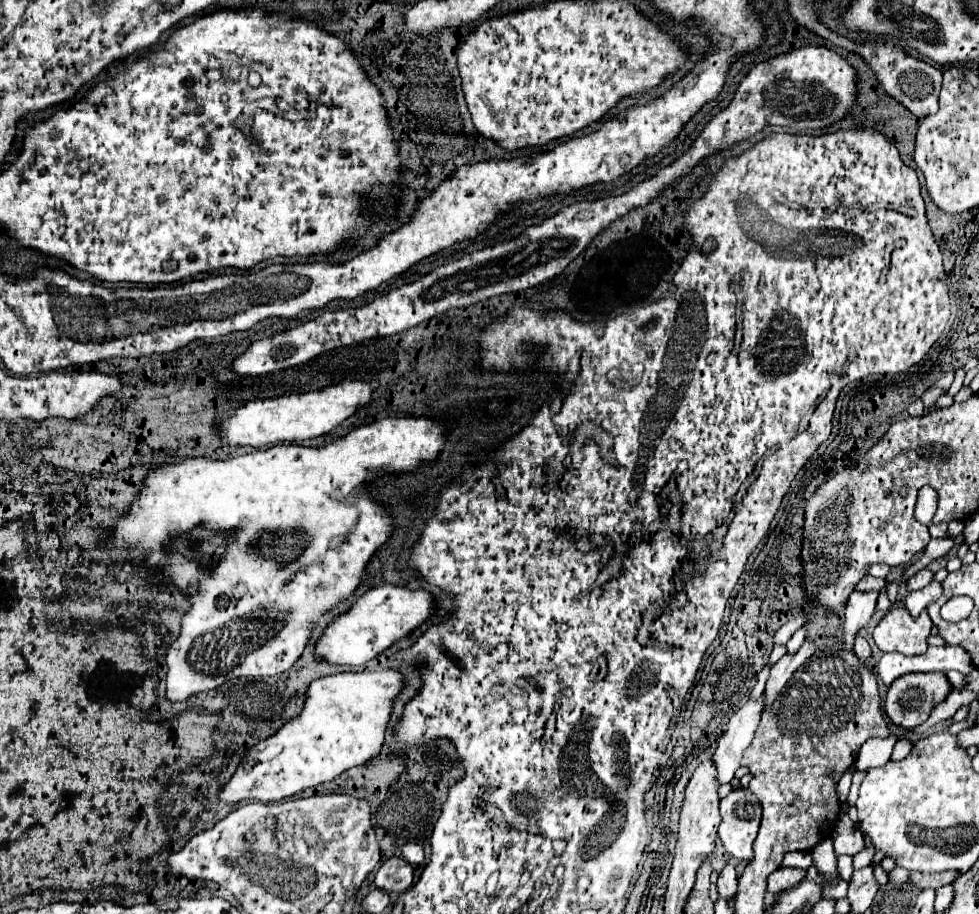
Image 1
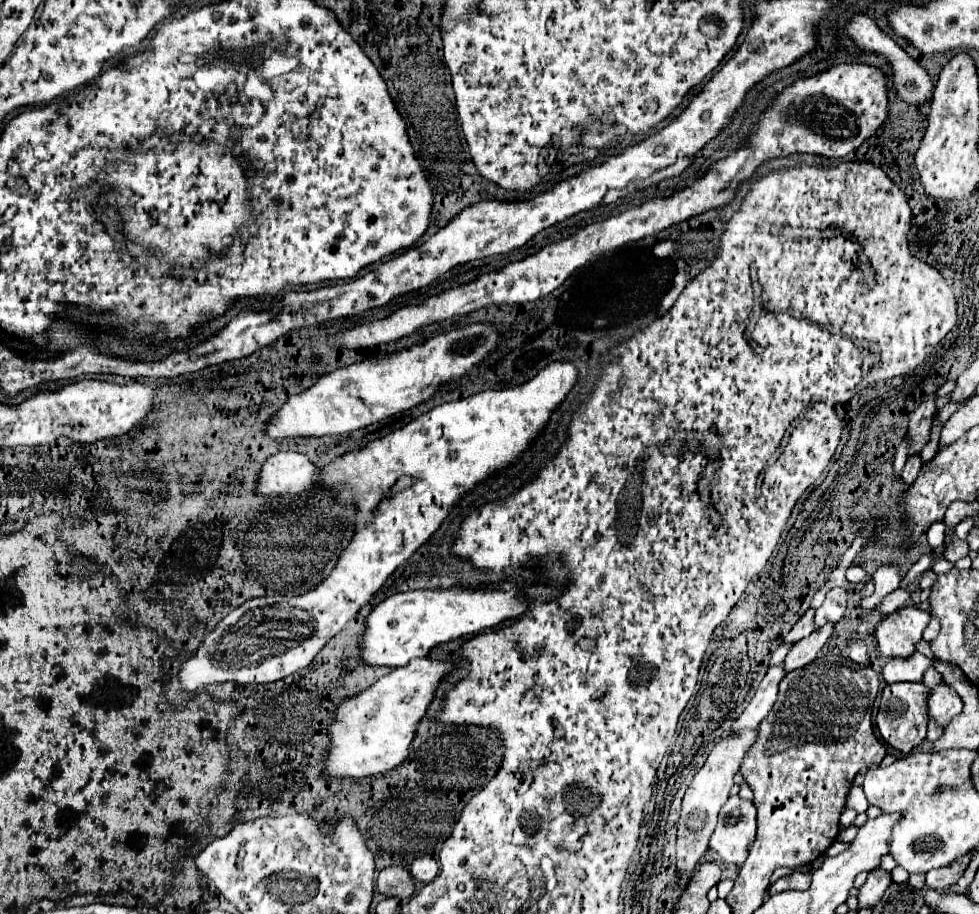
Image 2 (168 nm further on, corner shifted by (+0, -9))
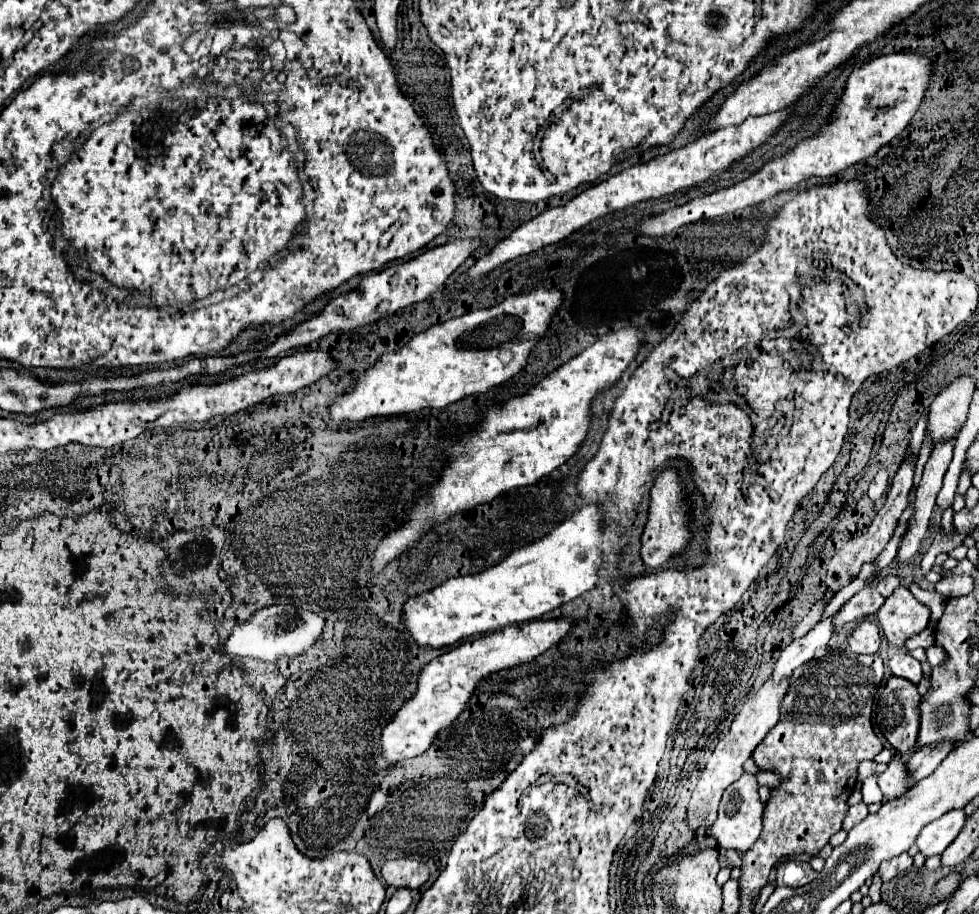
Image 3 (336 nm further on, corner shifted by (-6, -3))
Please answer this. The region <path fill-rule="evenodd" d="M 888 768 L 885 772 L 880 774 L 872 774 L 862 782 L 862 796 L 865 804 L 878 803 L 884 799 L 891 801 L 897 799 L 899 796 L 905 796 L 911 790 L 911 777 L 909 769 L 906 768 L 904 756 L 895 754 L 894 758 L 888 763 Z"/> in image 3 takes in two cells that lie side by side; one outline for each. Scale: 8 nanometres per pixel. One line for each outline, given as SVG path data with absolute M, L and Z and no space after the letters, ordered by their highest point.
M895 754L887 767L885 772L880 773L878 777L878 784L885 800L891 801L899 796L907 795L912 785L904 756Z
M872 774L872 776L868 776L864 782L862 782L862 796L865 804L873 804L873 802L878 803L883 801L885 798L883 797L883 792L880 790L878 784L879 774Z

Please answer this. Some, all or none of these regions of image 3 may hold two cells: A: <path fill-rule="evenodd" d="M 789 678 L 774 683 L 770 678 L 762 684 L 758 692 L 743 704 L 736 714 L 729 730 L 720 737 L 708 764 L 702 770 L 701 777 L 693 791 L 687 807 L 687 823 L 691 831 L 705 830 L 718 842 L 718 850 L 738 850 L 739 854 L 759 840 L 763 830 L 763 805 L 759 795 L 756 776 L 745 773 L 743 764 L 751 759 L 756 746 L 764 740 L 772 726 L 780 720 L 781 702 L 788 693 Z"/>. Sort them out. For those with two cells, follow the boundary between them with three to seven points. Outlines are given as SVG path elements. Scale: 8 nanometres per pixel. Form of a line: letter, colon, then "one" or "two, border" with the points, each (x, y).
A: two, border (743, 771), (722, 793), (717, 805), (716, 817), (708, 831)

